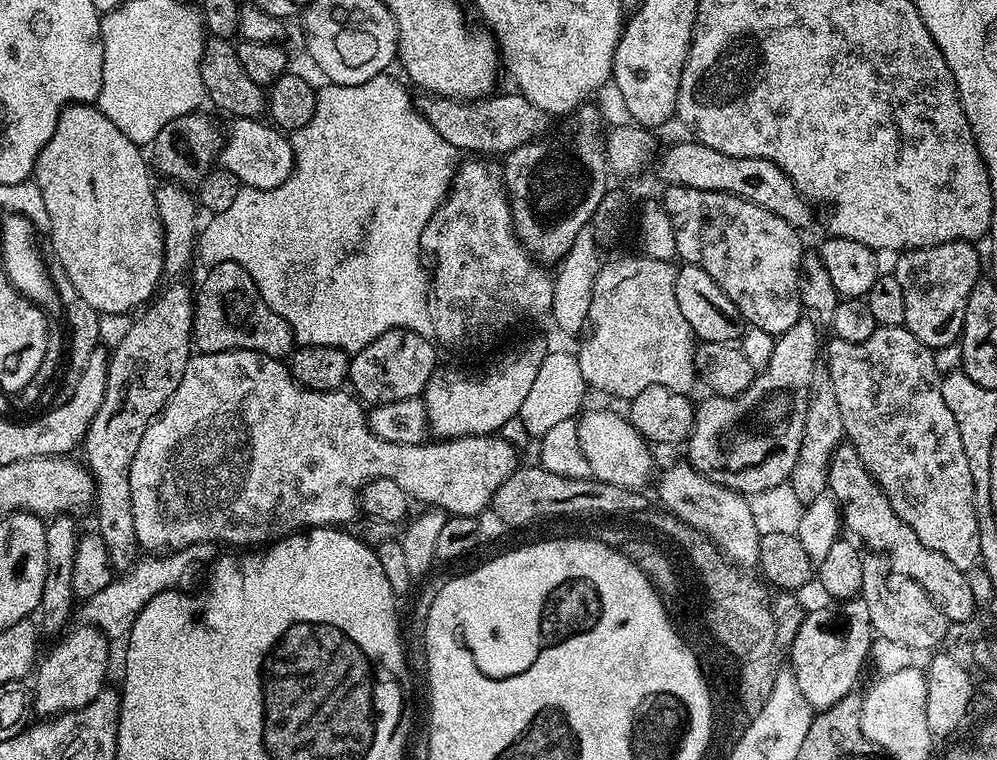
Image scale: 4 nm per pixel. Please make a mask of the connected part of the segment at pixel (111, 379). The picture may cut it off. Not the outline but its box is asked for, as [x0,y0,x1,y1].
[82,282,194,574]

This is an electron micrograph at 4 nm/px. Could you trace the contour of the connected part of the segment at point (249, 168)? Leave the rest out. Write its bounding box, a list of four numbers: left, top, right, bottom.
[218,118,296,190]

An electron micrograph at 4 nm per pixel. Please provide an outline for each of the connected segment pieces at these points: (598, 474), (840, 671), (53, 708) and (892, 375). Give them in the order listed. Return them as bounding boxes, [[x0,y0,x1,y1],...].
[[578,410,652,489],[790,598,873,711],[30,627,110,718],[826,326,981,573]]

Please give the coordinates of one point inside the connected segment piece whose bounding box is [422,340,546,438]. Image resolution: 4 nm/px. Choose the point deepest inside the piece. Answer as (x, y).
(458, 404)

